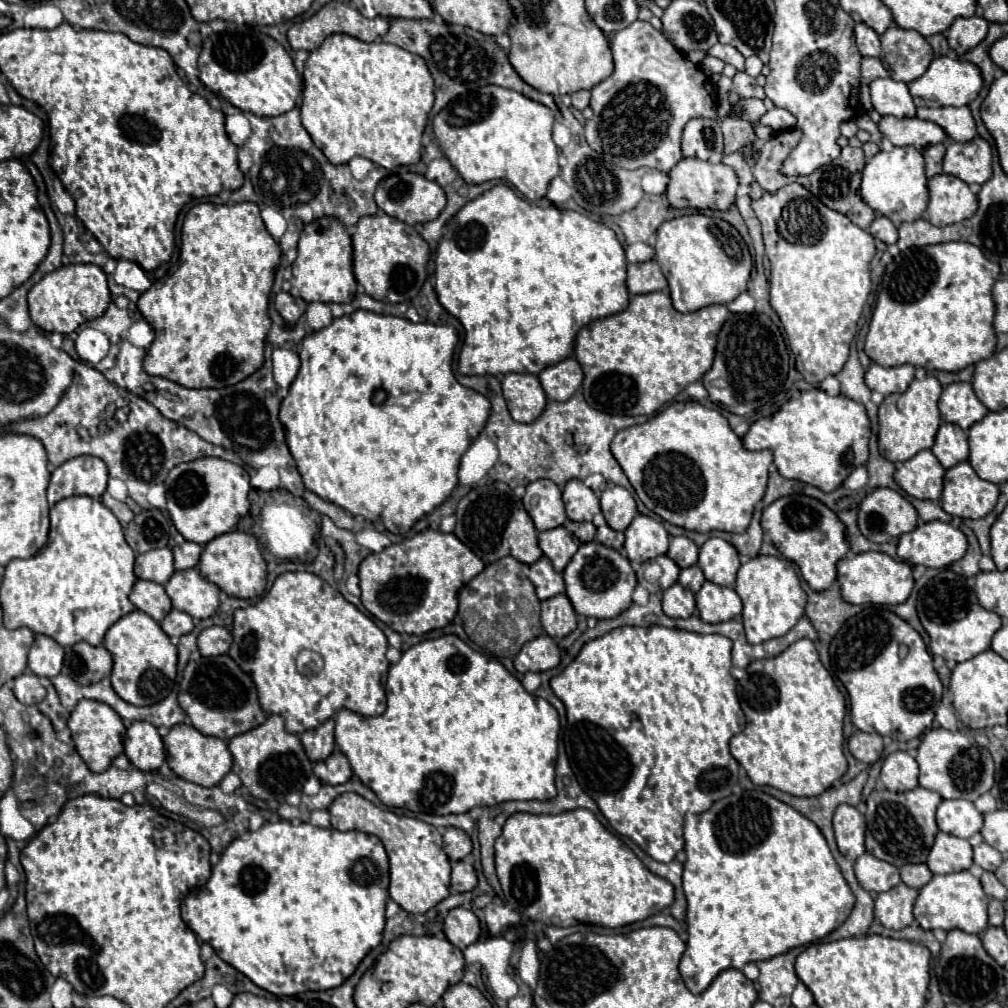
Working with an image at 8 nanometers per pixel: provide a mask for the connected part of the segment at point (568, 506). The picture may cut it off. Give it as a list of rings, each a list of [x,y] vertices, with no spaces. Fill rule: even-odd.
[[[577,478],[569,480],[563,488],[563,502],[567,516],[575,522],[589,522],[599,512],[599,498]]]

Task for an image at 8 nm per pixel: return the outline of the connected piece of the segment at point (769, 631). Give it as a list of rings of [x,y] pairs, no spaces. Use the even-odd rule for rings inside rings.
[[[755,556],[741,564],[737,572],[735,592],[743,600],[743,626],[749,644],[763,644],[771,638],[787,634],[795,622],[805,614],[807,594],[803,592],[795,568],[775,556]]]

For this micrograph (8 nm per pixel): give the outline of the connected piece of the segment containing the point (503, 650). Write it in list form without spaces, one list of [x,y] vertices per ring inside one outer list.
[[[511,556],[489,564],[459,592],[459,616],[467,636],[495,658],[515,658],[525,642],[543,634],[539,608],[541,602],[533,582],[525,574],[525,564]]]

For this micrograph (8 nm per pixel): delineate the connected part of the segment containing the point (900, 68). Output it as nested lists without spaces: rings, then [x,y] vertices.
[[[895,24],[881,36],[881,46],[889,48],[883,50],[881,60],[891,70],[891,78],[907,84],[923,76],[933,60],[933,48],[917,30],[903,30]]]

